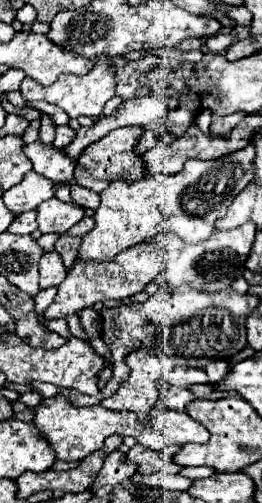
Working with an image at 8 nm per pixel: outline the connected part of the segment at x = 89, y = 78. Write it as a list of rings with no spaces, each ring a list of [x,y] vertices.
[[[96,59],[92,71],[88,71],[82,77],[76,75],[62,75],[56,83],[42,87],[38,81],[26,77],[20,85],[20,93],[26,101],[48,101],[52,105],[58,105],[60,109],[64,109],[70,117],[80,117],[80,115],[88,115],[88,117],[100,117],[102,109],[106,105],[106,101],[110,97],[114,97],[114,73],[108,67],[108,59]]]

